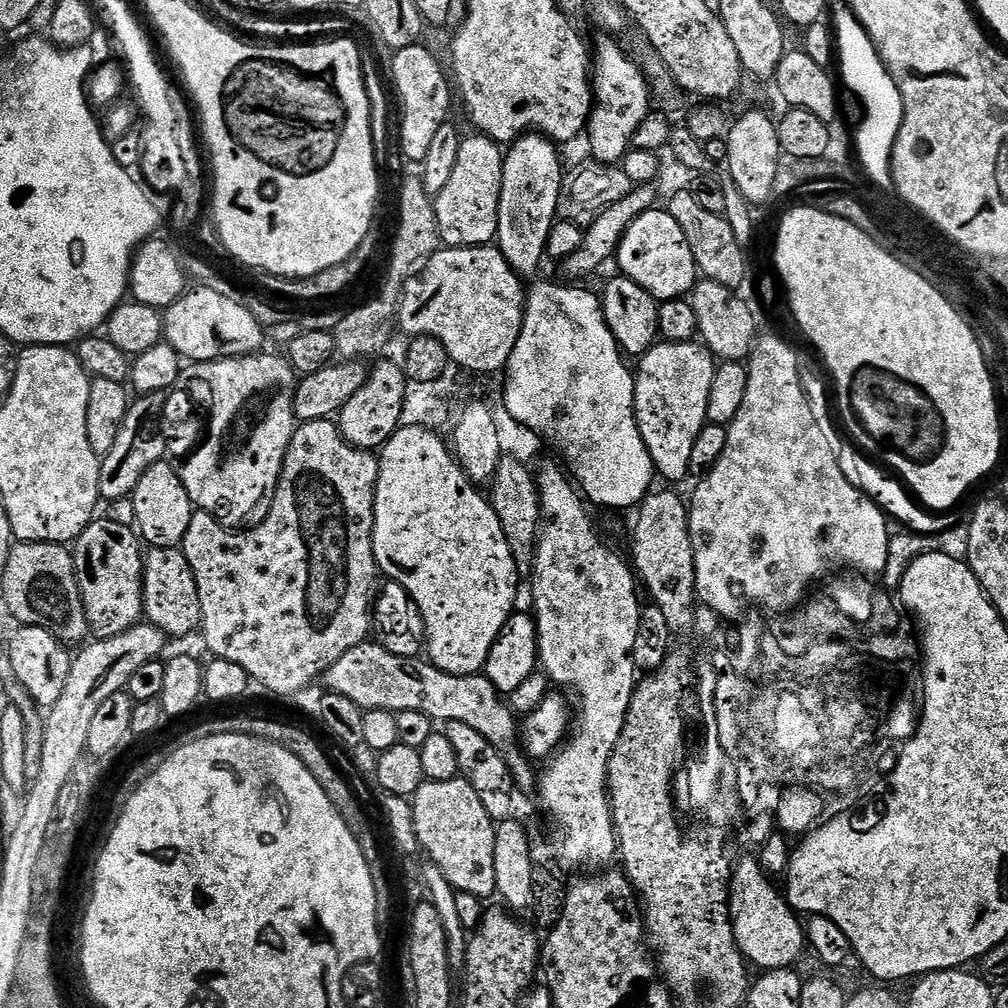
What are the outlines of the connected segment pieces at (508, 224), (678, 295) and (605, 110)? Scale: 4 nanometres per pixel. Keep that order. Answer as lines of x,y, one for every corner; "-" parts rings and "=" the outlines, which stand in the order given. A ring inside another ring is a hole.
529,134
513,140
504,157
495,243
517,274
536,272
546,260
546,242
557,219
562,185
560,156
556,151
557,145
547,136
=
648,209
627,228
617,248
616,263
623,275
642,286
661,304
687,297
695,288
700,275
682,228
667,209
658,209
=
616,44
594,48
594,107
588,118
586,140
592,147
593,161
601,165
619,165
632,148
632,135
648,117
648,84
633,57

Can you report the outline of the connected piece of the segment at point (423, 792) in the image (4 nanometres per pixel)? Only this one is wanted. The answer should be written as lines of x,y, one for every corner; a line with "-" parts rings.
463,778
450,782
425,780
410,797
414,830
419,851
428,855
430,864
446,876
446,881
456,892
474,894
482,902
496,896
494,878
494,842
497,825
486,814
474,786

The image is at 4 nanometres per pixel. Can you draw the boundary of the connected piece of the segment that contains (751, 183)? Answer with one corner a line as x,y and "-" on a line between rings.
755,110
735,117
726,132
728,140
728,164
726,170
734,178
738,190
742,190
749,205
764,204
776,188
776,175
780,172
782,160
777,121
767,116
767,111

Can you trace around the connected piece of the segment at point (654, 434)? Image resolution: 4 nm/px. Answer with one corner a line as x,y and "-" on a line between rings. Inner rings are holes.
657,342
653,344
650,351
644,356
639,357
637,367
634,372
636,381
636,421
638,422
638,430
642,434
642,442
646,442
646,450
652,459
652,467
657,473
660,472
668,480
684,480
690,476
690,454
694,450
694,442
698,442
698,434
703,430
705,424
708,423
708,415
706,414
706,402
710,402
710,386
714,386
714,374
716,373
717,359
704,347
700,342

